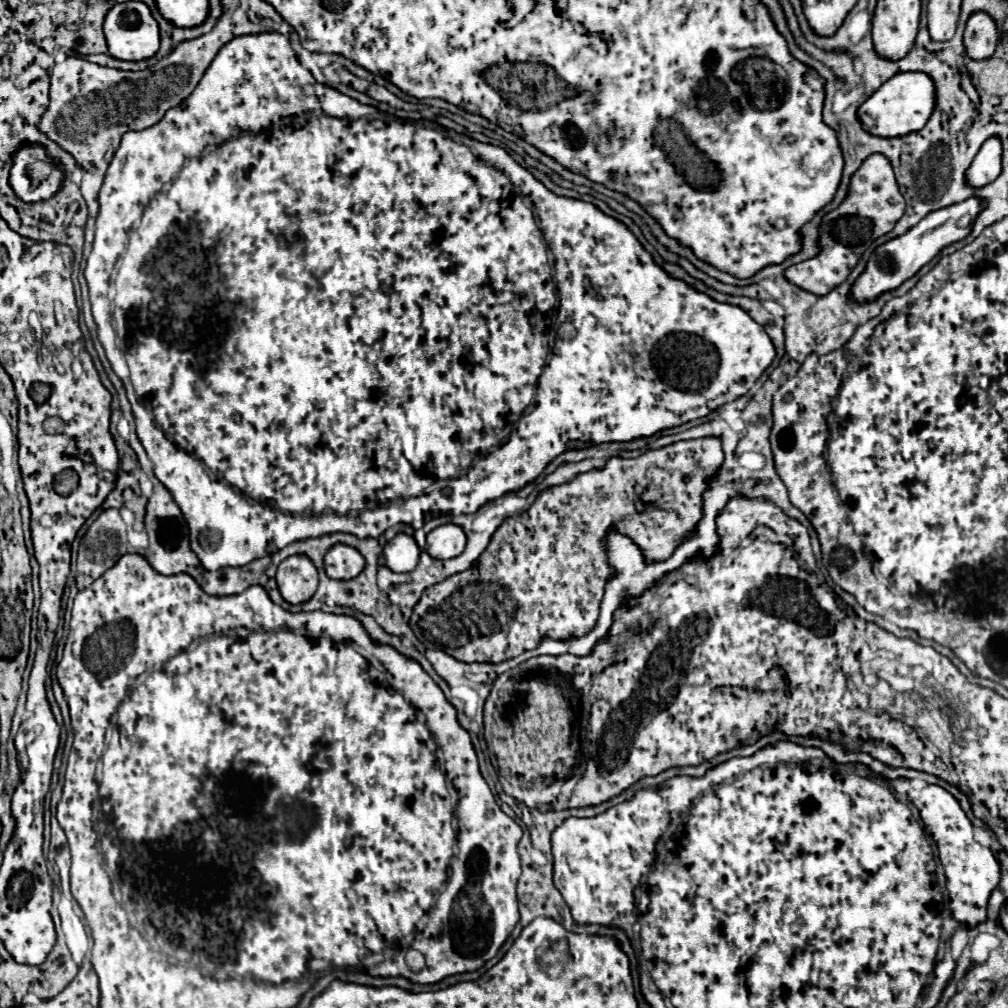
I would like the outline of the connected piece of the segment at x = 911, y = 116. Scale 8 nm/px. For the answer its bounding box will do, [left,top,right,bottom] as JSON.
[858,71,936,137]

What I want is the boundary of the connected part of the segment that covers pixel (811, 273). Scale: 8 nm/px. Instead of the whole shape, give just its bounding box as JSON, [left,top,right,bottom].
[786,153,906,295]

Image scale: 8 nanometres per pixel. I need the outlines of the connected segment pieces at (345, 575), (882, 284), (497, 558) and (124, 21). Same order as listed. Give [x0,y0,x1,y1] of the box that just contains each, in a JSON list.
[[324,545,364,579],[852,197,982,301],[410,437,724,663],[104,1,160,61]]

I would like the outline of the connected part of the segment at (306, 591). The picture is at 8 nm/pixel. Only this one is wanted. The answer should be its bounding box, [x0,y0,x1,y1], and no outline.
[276,555,318,605]

